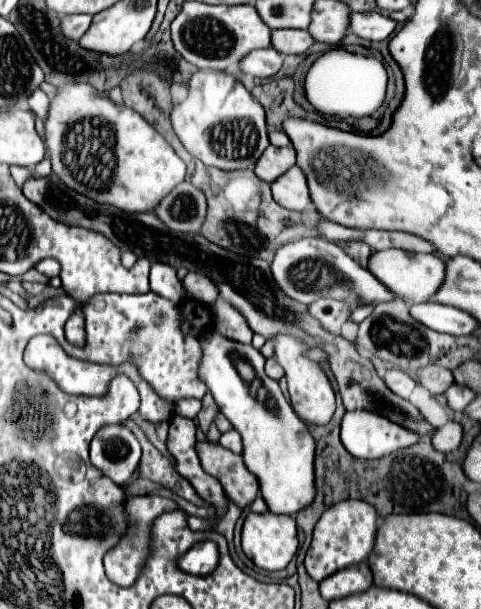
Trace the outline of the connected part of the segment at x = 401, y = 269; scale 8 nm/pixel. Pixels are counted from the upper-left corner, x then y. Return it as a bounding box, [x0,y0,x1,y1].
[368,250,444,304]

